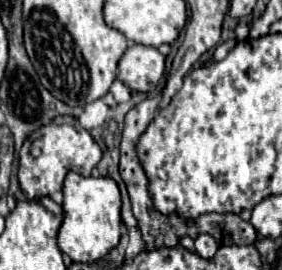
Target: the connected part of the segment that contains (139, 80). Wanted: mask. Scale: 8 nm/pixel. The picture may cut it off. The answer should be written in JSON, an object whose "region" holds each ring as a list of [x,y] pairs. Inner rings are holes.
{"region":[[[147,45],[127,47],[117,65],[117,79],[129,89],[149,93],[155,91],[159,79],[165,73],[165,57]]]}

